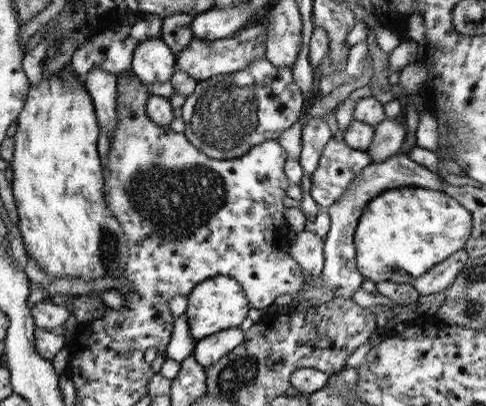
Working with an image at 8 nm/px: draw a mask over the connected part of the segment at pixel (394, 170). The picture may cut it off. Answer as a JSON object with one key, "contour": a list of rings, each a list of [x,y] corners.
{"contour":[[[394,154],[383,161],[365,166],[354,180],[344,189],[340,198],[326,207],[330,228],[323,238],[322,287],[330,290],[336,299],[351,299],[354,292],[361,288],[363,279],[355,268],[355,249],[353,248],[354,230],[366,203],[388,188],[416,187],[430,190],[442,190],[443,175],[436,174],[408,159],[407,155]]]}

